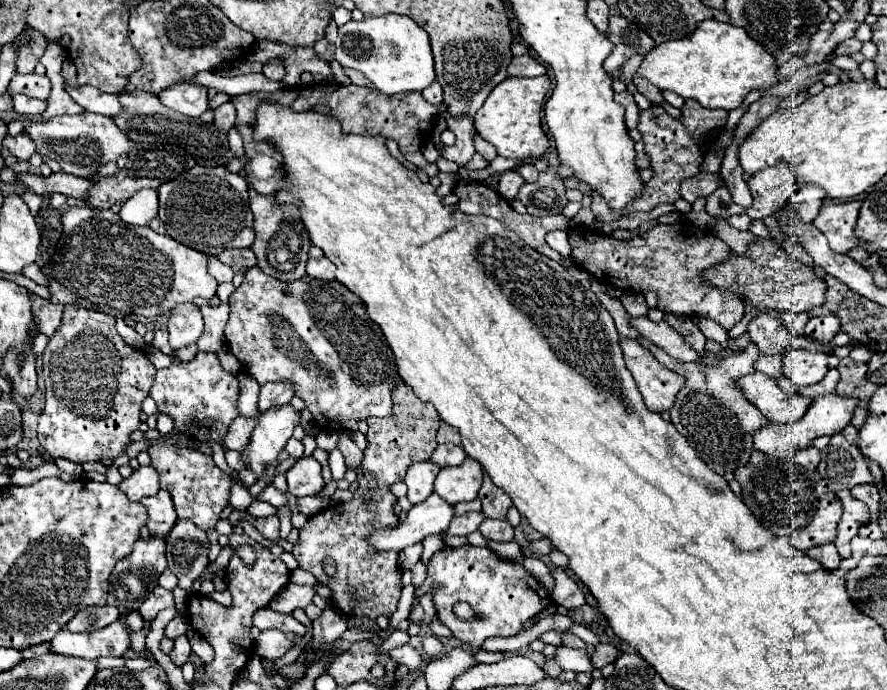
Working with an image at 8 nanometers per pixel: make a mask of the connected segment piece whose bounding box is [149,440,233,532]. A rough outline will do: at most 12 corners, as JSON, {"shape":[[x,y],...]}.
{"shape":[[155,440],[159,484],[177,516],[211,530],[231,476],[197,448]]}

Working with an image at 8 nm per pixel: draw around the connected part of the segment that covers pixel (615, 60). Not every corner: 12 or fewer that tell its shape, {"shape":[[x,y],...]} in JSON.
{"shape":[[623,16],[609,18],[607,38],[615,44],[605,70],[655,48],[651,36]]}

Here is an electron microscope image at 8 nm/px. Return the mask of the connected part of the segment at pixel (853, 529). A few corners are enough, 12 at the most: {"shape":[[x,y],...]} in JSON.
{"shape":[[839,492],[843,518],[837,526],[835,546],[851,556],[849,540],[867,524],[867,506]]}

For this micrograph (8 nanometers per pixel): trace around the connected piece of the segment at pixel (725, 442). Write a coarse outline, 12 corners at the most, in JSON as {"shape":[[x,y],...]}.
{"shape":[[639,340],[687,384],[671,422],[717,472],[747,464],[767,418],[737,386],[761,352],[715,366]]}

